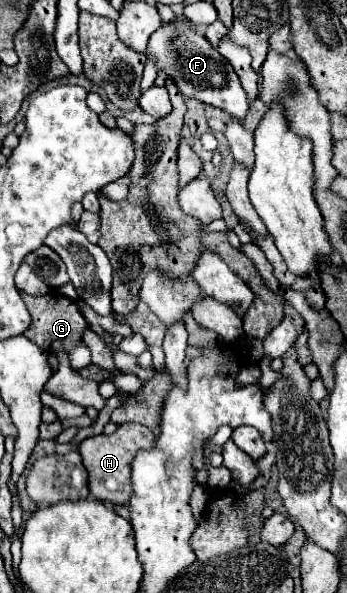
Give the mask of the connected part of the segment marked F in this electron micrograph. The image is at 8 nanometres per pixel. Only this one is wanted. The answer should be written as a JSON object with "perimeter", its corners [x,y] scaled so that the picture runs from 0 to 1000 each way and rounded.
{"perimeter":[[[499,37],[493,44],[464,44],[435,64],[424,78],[424,94],[452,101],[452,111],[487,125],[487,132],[516,145],[522,159],[539,165],[556,162],[591,175],[648,185],[671,199],[706,199],[718,189],[718,165],[695,148],[695,138],[671,118],[671,111],[585,64],[556,44],[527,44]]]}

